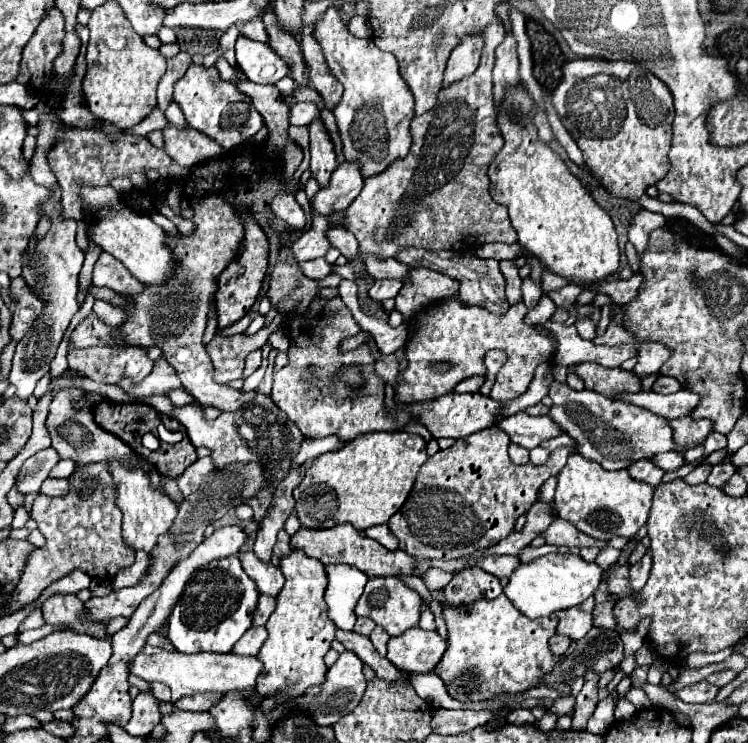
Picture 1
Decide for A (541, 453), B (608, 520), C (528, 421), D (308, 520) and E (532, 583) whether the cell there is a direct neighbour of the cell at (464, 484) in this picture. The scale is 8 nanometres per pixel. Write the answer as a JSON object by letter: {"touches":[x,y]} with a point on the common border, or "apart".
{"A":{"touches":[543,464]},"B":{"touches":[564,463]},"C":{"touches":[505,433]},"D":{"touches":[410,491]},"E":"apart"}

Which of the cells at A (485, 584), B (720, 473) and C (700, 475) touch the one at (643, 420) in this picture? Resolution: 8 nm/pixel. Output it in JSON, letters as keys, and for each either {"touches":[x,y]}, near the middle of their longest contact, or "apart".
{"A":"apart","B":"apart","C":"apart"}

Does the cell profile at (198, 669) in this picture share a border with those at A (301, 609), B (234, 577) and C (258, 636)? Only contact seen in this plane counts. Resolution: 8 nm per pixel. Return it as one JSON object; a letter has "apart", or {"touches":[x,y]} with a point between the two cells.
{"A":{"touches":[260,671]},"B":{"touches":[202,651]},"C":{"touches":[243,654]}}

